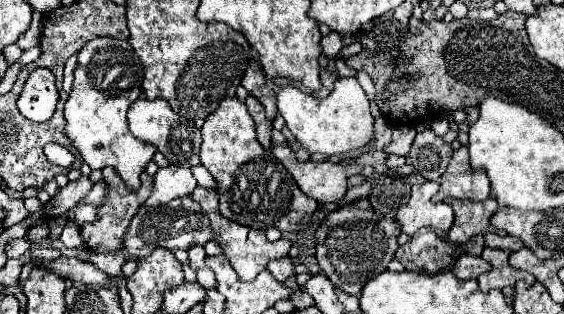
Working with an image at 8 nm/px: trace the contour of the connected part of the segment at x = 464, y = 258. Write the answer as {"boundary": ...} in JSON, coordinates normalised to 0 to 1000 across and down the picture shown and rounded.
{"boundary":[[[819,809],[819,815],[809,828],[805,854],[801,854],[801,866],[805,866],[816,892],[848,885],[851,873],[858,873],[858,866],[865,866],[865,860],[869,860],[869,841],[865,841],[865,834],[858,834],[851,815],[833,815],[833,809]]]}

